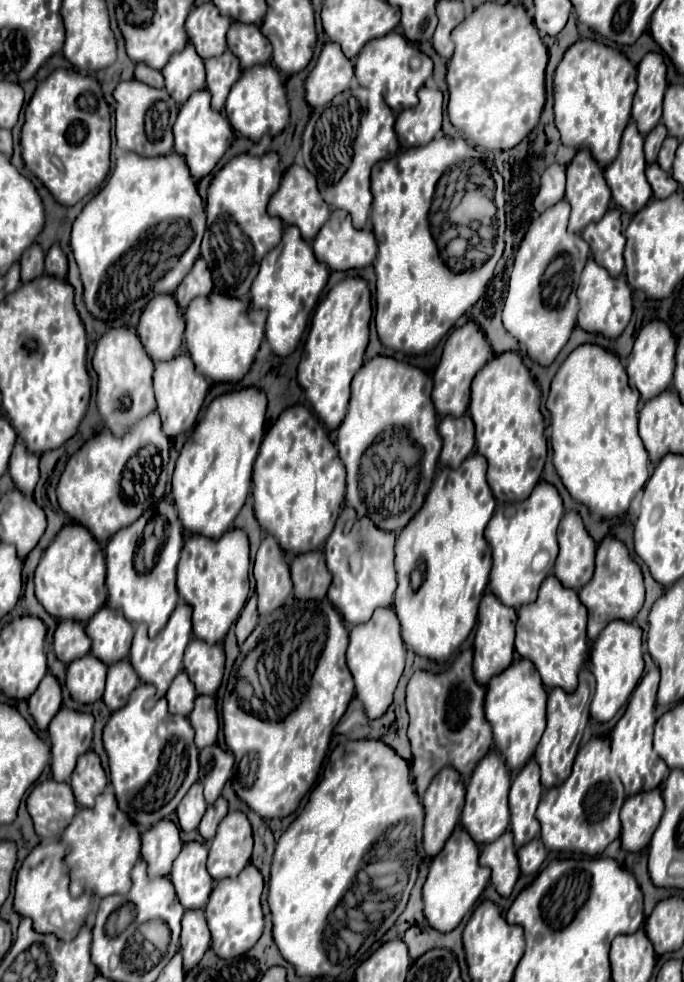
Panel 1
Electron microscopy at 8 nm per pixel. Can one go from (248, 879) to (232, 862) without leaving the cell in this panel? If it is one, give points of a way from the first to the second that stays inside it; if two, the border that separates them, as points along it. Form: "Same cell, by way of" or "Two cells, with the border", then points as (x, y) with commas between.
Two cells, with the border (215, 882), (221, 882), (227, 878), (236, 878), (251, 862)

